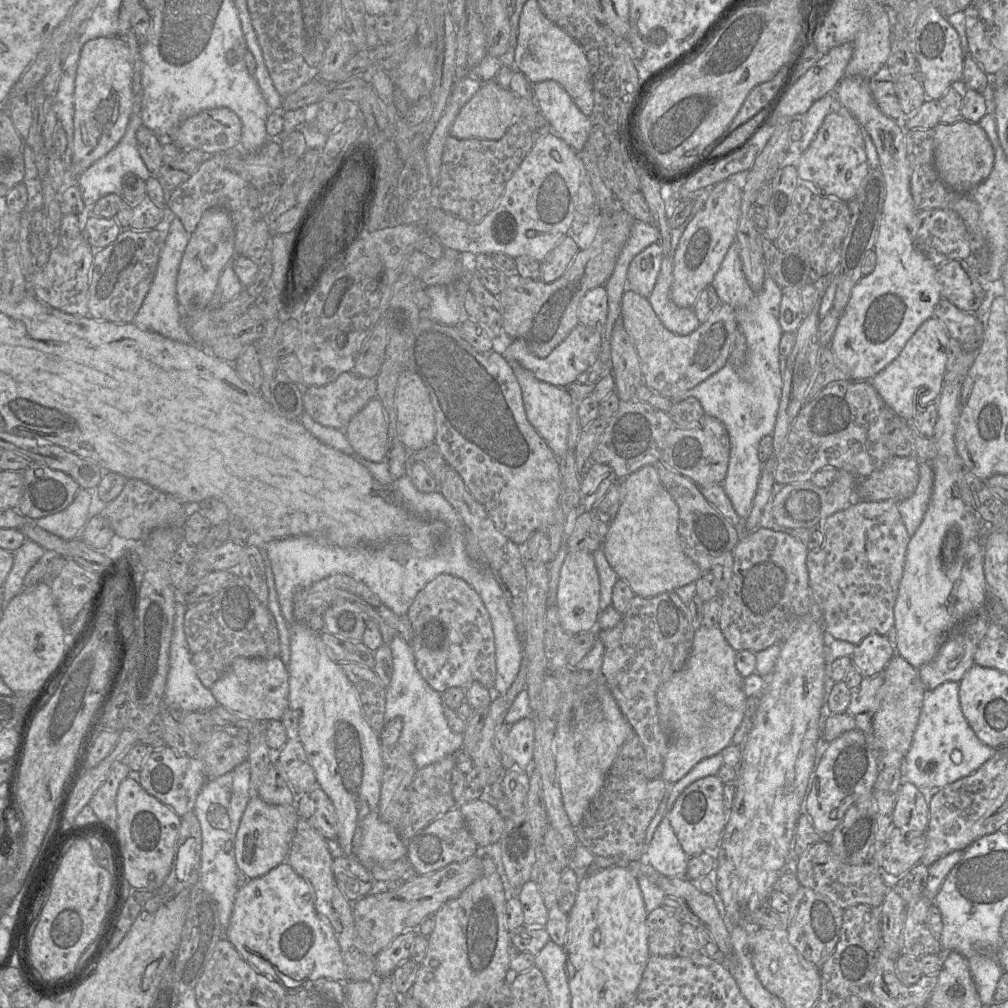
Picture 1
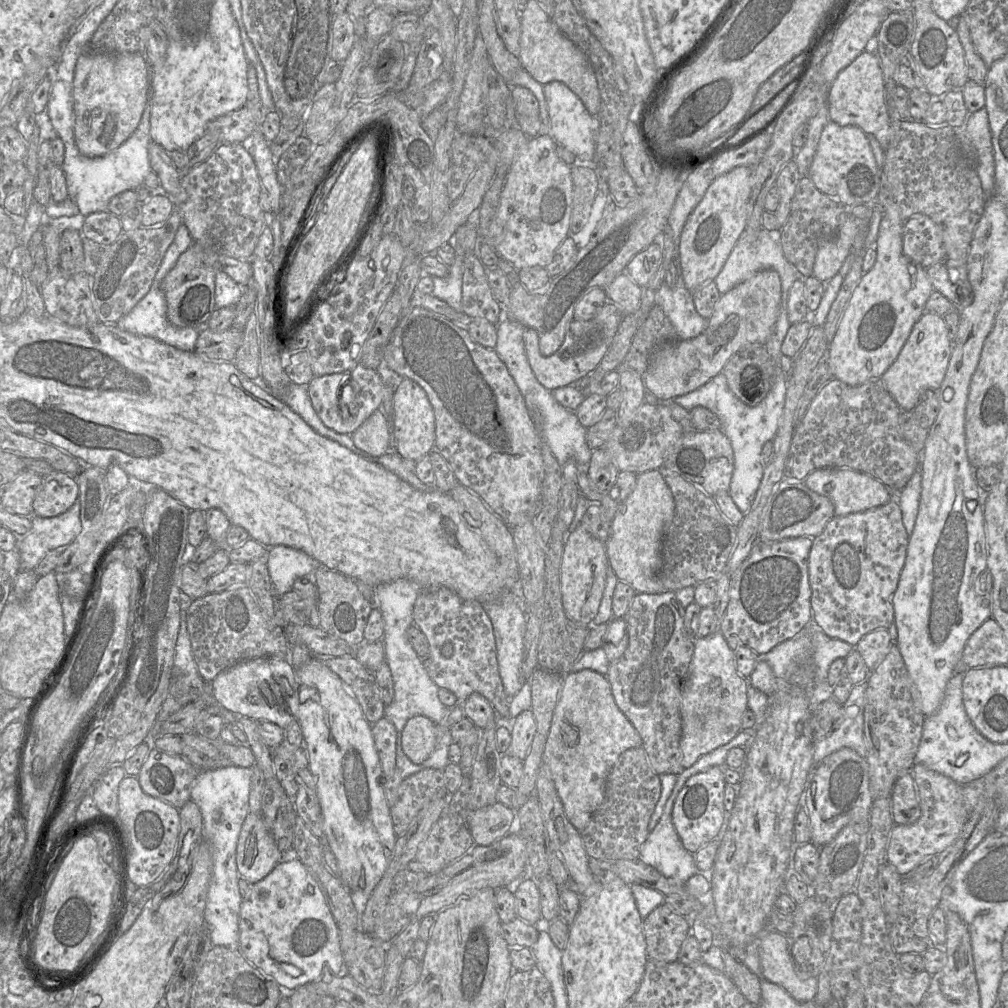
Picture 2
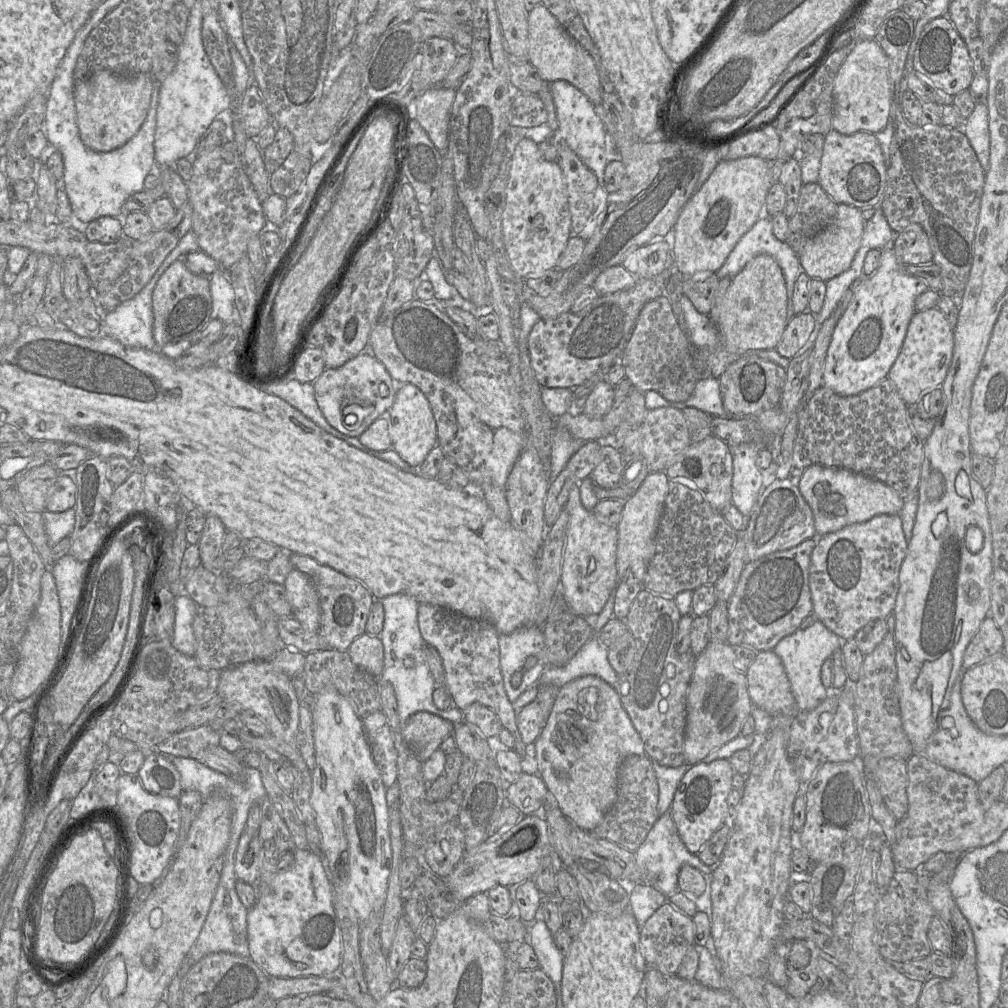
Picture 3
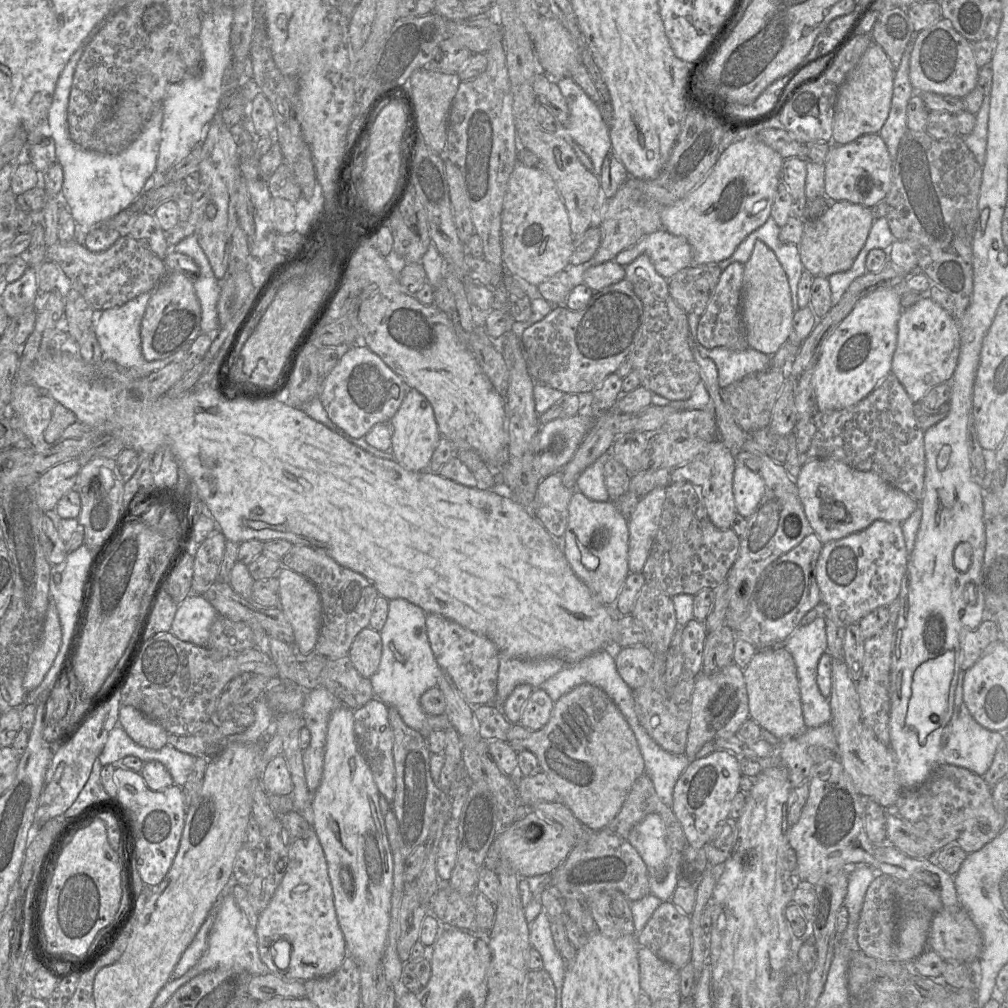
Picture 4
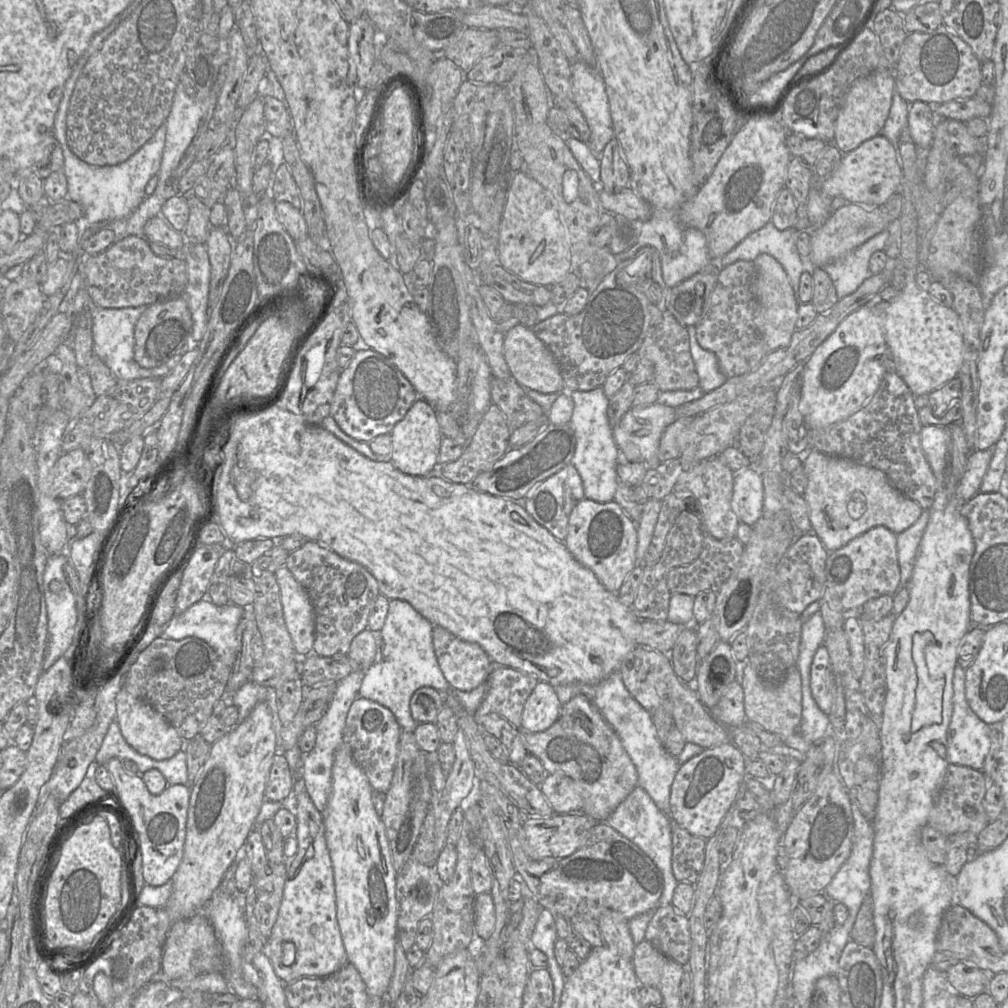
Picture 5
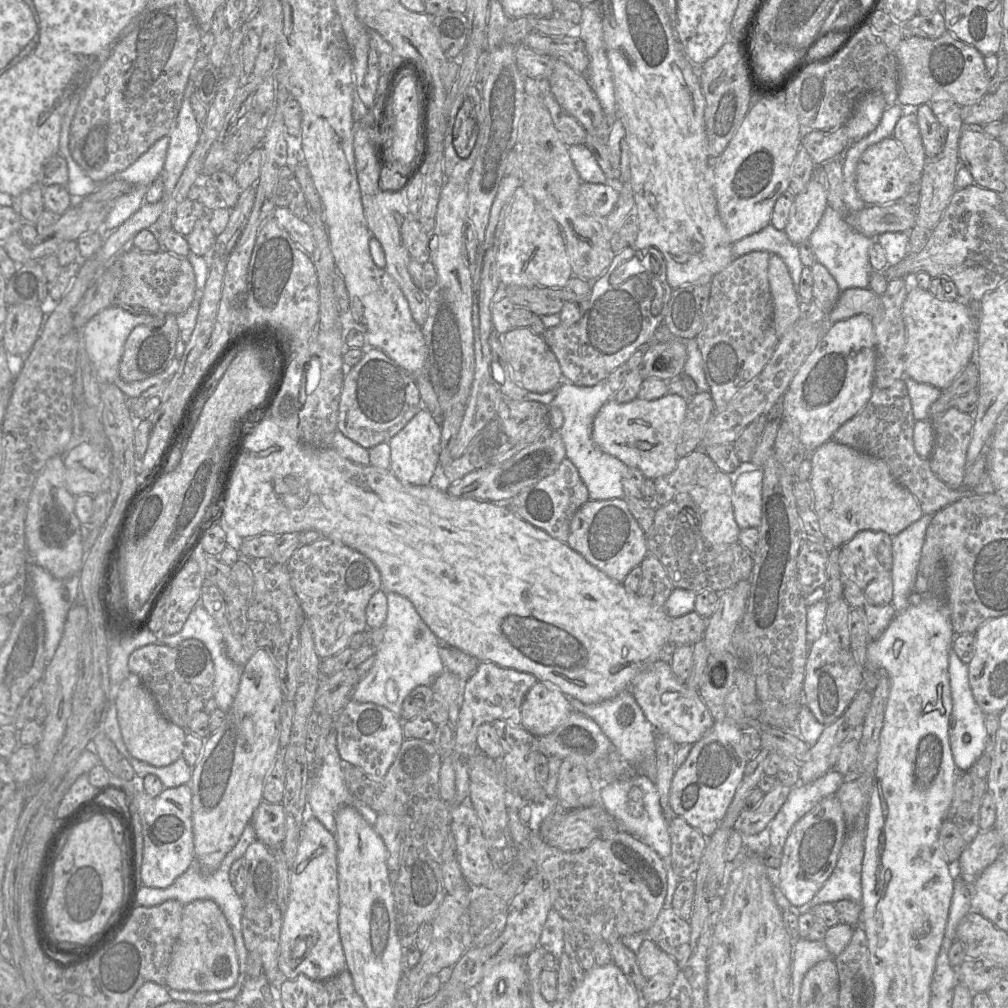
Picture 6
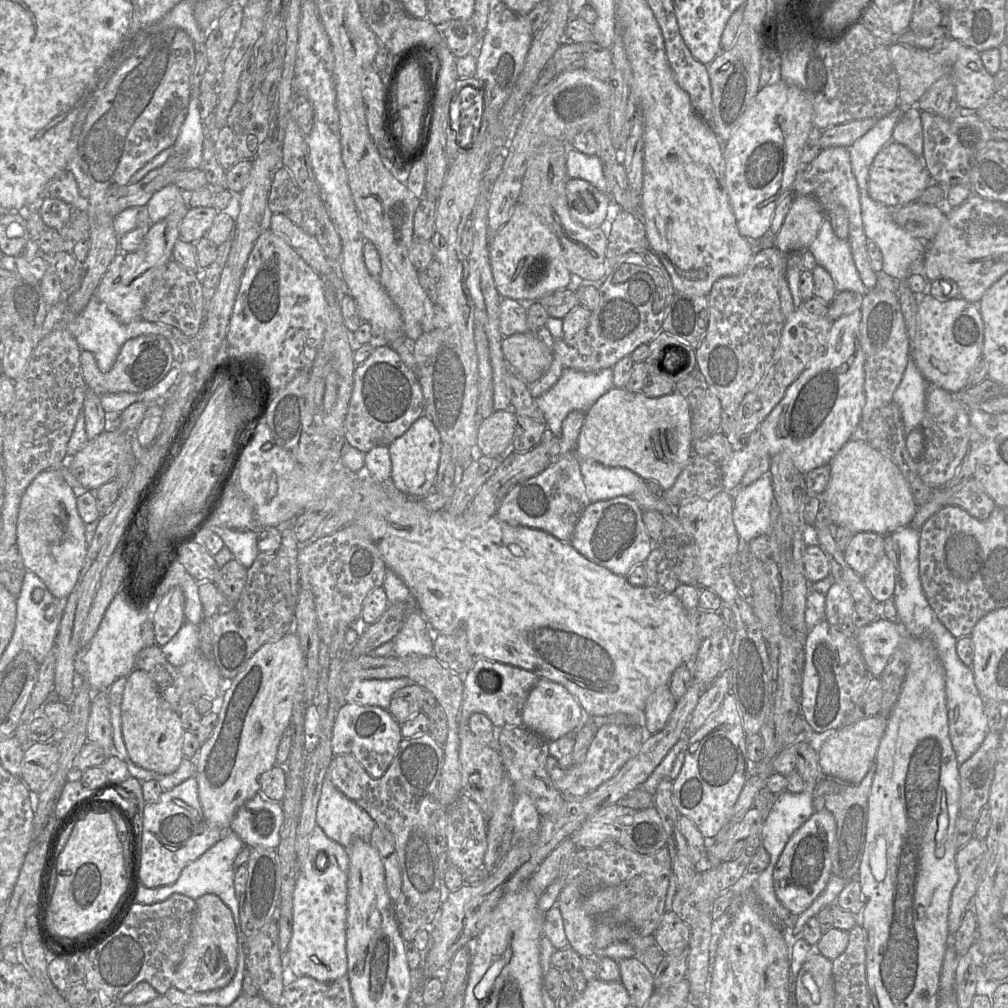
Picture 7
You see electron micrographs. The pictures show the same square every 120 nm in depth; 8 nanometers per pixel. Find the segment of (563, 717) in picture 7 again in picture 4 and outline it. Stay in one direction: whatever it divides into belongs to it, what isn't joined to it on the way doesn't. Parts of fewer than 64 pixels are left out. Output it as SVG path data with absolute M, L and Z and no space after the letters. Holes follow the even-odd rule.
M543 688L534 689L522 710L519 723L532 731L540 730L550 720L554 704Z

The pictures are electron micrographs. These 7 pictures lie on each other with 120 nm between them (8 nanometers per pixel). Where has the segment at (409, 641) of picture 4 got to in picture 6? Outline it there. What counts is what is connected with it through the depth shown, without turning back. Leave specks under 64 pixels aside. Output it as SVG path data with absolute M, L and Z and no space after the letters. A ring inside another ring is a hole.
M387 592L386 596L388 611L383 642L375 654L373 667L360 680L351 700L383 706L400 718L403 702L411 691L421 685L431 686L432 682L445 671L445 666L440 658L438 638L420 617L413 603L395 592ZM388 680L393 680L399 689L395 702L390 702L386 697Z

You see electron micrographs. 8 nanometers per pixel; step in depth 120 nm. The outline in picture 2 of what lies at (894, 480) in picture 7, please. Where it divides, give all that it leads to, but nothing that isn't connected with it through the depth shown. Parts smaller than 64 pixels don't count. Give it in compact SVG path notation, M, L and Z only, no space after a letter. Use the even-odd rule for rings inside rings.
M823 468L815 470L807 476L804 483L813 492L828 497L832 501L834 514L837 517L885 505L894 497L894 493L879 480L868 474L847 468Z

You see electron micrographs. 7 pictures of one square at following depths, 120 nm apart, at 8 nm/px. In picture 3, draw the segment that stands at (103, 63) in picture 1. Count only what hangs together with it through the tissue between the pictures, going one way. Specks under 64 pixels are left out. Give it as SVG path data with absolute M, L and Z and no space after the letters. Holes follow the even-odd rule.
M108 70L76 82L76 118L85 146L95 152L110 152L129 141L146 119L155 85L151 73L122 77Z

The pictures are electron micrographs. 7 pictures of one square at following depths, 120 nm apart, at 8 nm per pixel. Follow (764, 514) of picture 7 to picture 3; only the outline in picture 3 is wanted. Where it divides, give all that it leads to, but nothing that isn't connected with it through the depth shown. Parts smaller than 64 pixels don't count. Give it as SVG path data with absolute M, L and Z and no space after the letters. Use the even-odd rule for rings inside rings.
M753 442L730 447L733 457L732 503L748 519L766 485L765 472L760 471L756 465L762 448Z

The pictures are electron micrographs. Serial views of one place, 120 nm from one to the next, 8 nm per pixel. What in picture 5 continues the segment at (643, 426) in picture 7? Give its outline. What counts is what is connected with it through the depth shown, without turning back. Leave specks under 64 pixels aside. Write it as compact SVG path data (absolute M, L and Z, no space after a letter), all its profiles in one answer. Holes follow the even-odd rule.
M653 403L644 406L632 406L612 428L613 439L623 457L630 462L644 463L647 467L655 467L658 460L658 447L665 428L676 420L675 408Z

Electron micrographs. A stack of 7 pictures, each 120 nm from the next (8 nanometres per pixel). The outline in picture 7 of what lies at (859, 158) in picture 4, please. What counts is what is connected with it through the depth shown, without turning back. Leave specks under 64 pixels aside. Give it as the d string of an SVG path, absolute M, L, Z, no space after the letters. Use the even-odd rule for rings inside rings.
M890 141L874 158L868 181L870 197L889 208L898 208L918 200L932 182L922 158L915 156L907 147Z

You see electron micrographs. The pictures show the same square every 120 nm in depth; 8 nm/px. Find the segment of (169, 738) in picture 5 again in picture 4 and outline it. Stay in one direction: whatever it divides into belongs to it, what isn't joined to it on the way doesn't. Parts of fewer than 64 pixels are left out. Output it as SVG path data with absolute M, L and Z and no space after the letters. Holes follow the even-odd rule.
M121 705L118 724L138 745L159 750L168 744L168 732L133 706Z

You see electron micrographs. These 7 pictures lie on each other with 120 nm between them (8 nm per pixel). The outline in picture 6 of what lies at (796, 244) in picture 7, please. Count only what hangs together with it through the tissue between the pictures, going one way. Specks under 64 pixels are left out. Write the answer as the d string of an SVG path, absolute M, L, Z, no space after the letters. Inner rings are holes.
M812 178L806 188L794 199L784 229L789 240L795 245L808 241L827 206L827 196L823 185L816 178Z

